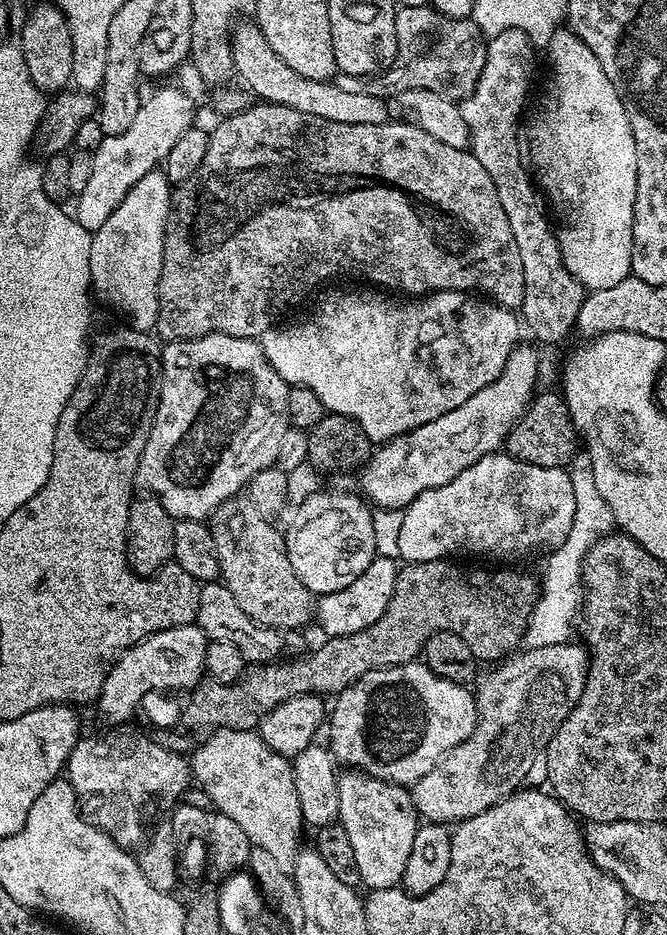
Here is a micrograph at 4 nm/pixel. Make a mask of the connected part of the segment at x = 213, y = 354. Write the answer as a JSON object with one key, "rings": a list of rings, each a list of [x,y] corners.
{"rings":[[[215,332],[209,336],[199,336],[193,340],[173,340],[165,343],[160,362],[160,397],[150,430],[150,438],[146,438],[146,450],[142,450],[142,458],[138,462],[136,484],[139,487],[144,487],[141,489],[145,493],[156,496],[160,505],[176,520],[207,521],[211,517],[212,511],[218,506],[222,506],[222,502],[226,502],[231,496],[241,495],[248,483],[254,478],[254,474],[258,474],[263,468],[271,468],[275,465],[282,434],[286,434],[286,430],[290,427],[288,411],[286,410],[289,387],[287,382],[278,374],[278,370],[274,370],[274,366],[270,366],[259,339],[247,340],[246,338]]]}

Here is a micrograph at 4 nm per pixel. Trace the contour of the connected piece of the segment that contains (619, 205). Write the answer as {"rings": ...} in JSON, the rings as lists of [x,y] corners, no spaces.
{"rings":[[[557,30],[550,38],[546,55],[552,67],[552,109],[541,118],[540,124],[523,129],[520,158],[534,177],[539,191],[546,197],[551,211],[553,208],[568,227],[555,233],[566,270],[588,292],[610,290],[610,286],[632,275],[632,223],[638,178],[634,134],[614,82],[606,78],[602,62],[594,58],[594,50],[590,50],[582,38],[575,36],[571,30]]]}

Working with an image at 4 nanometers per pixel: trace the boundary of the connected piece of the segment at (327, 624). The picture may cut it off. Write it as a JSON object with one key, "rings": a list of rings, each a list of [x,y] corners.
{"rings":[[[377,556],[370,562],[370,566],[366,566],[366,570],[362,570],[362,574],[354,578],[354,582],[350,582],[350,586],[342,586],[342,590],[320,596],[314,604],[314,620],[320,623],[321,630],[325,632],[323,635],[328,638],[349,636],[374,626],[374,622],[386,614],[386,606],[390,606],[397,571],[396,560]]]}

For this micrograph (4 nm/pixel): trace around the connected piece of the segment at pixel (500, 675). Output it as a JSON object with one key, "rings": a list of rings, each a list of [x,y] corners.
{"rings":[[[580,642],[525,647],[497,668],[475,693],[476,725],[470,738],[454,746],[430,774],[411,785],[412,801],[425,821],[455,825],[482,814],[525,783],[528,771],[535,764],[537,767],[558,726],[582,698],[588,677],[588,649]]]}

